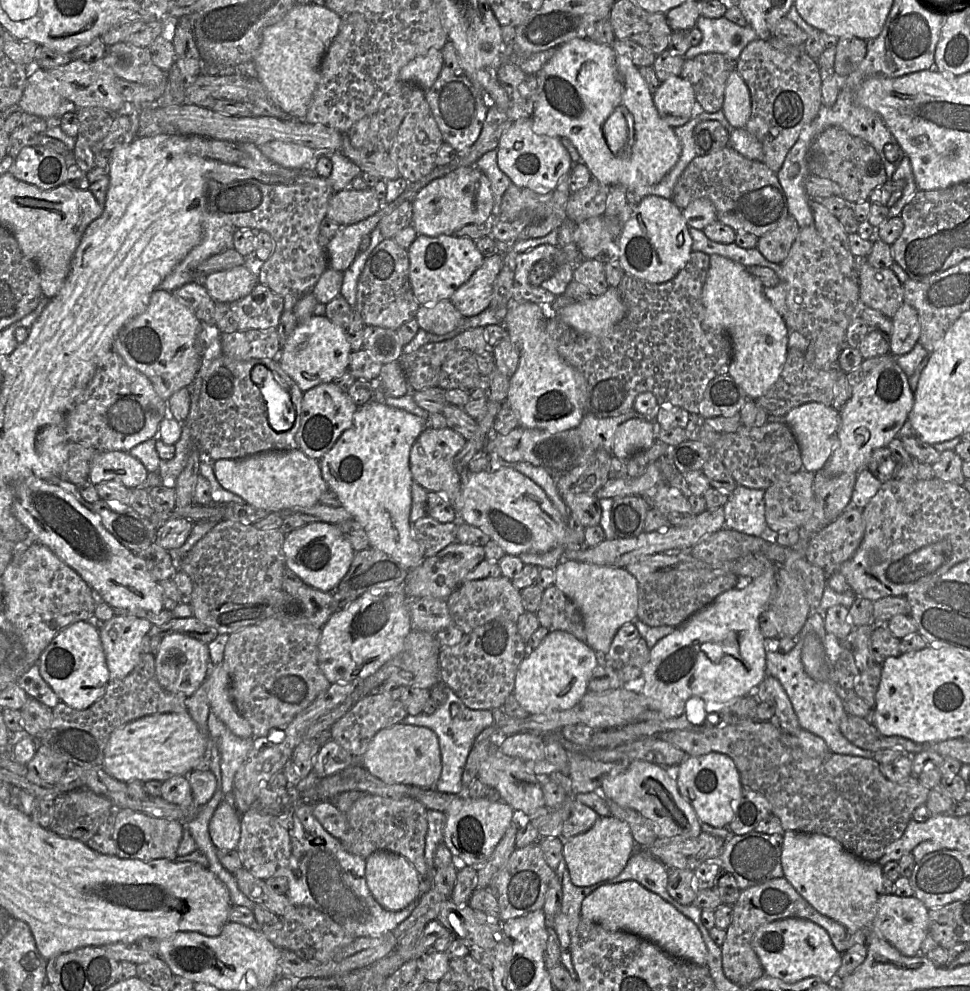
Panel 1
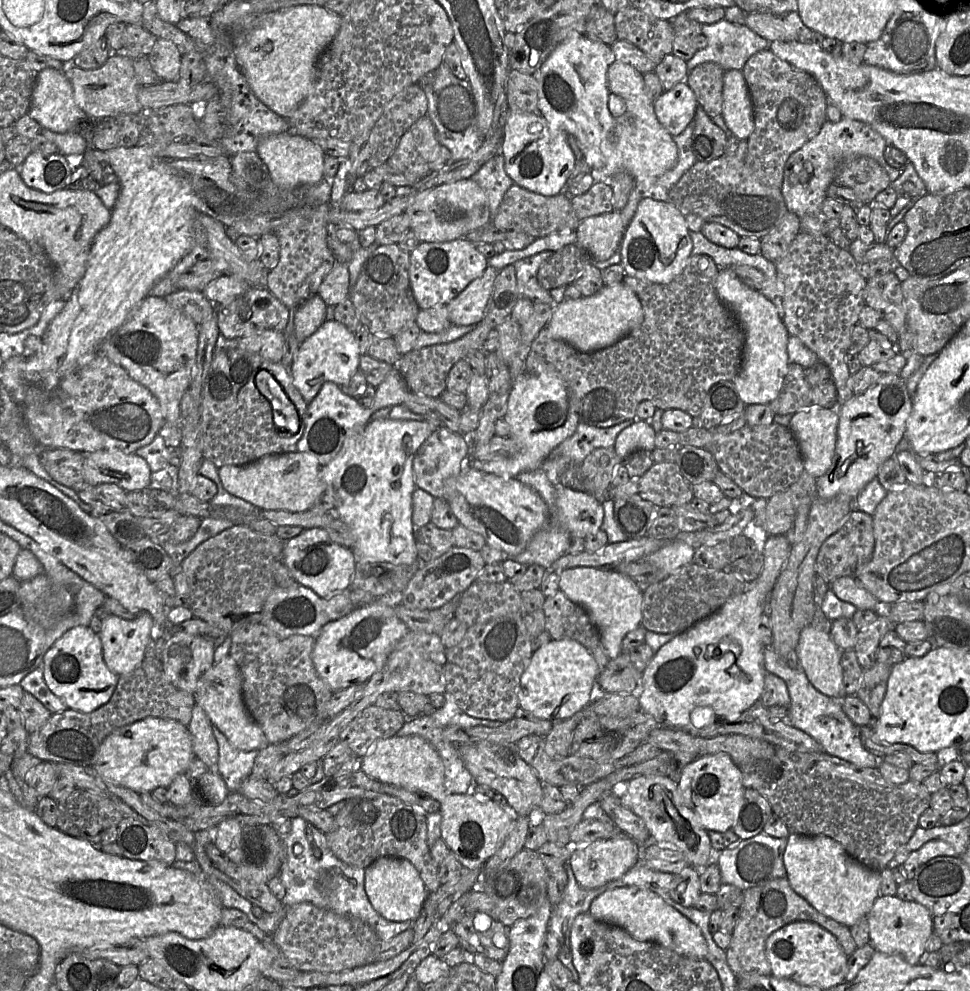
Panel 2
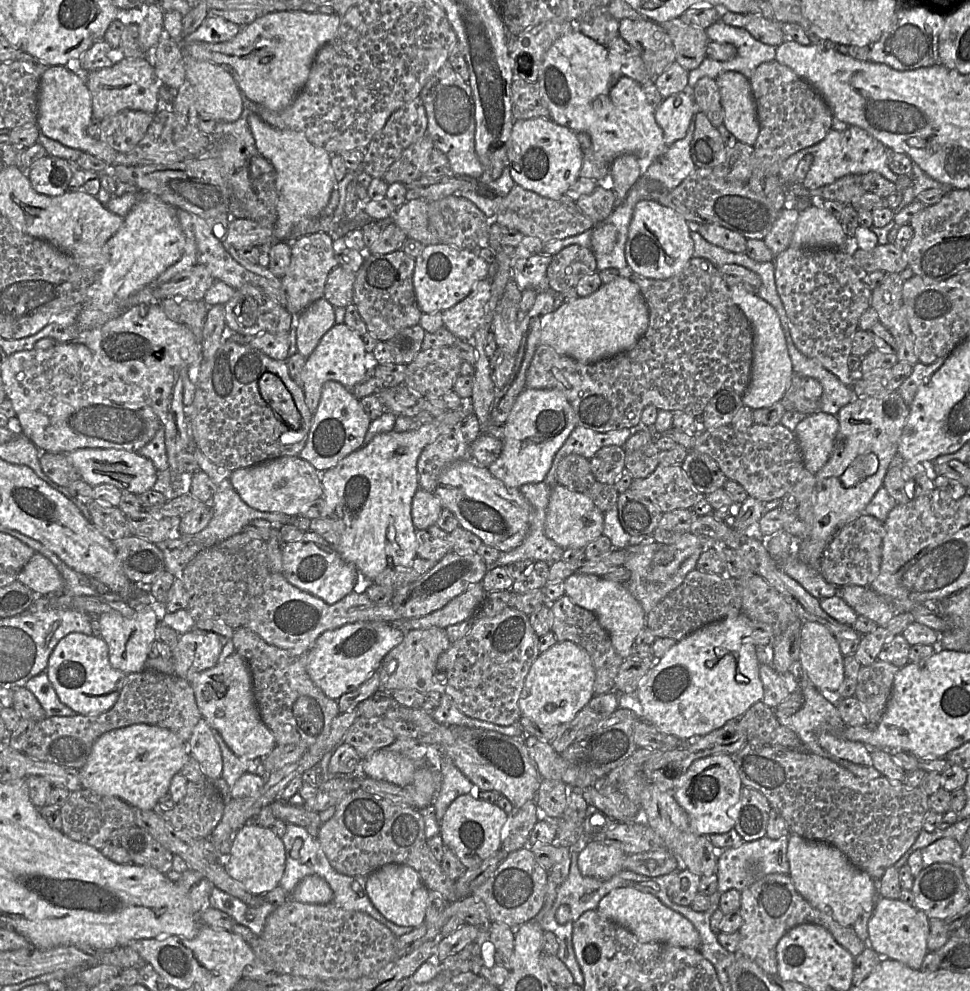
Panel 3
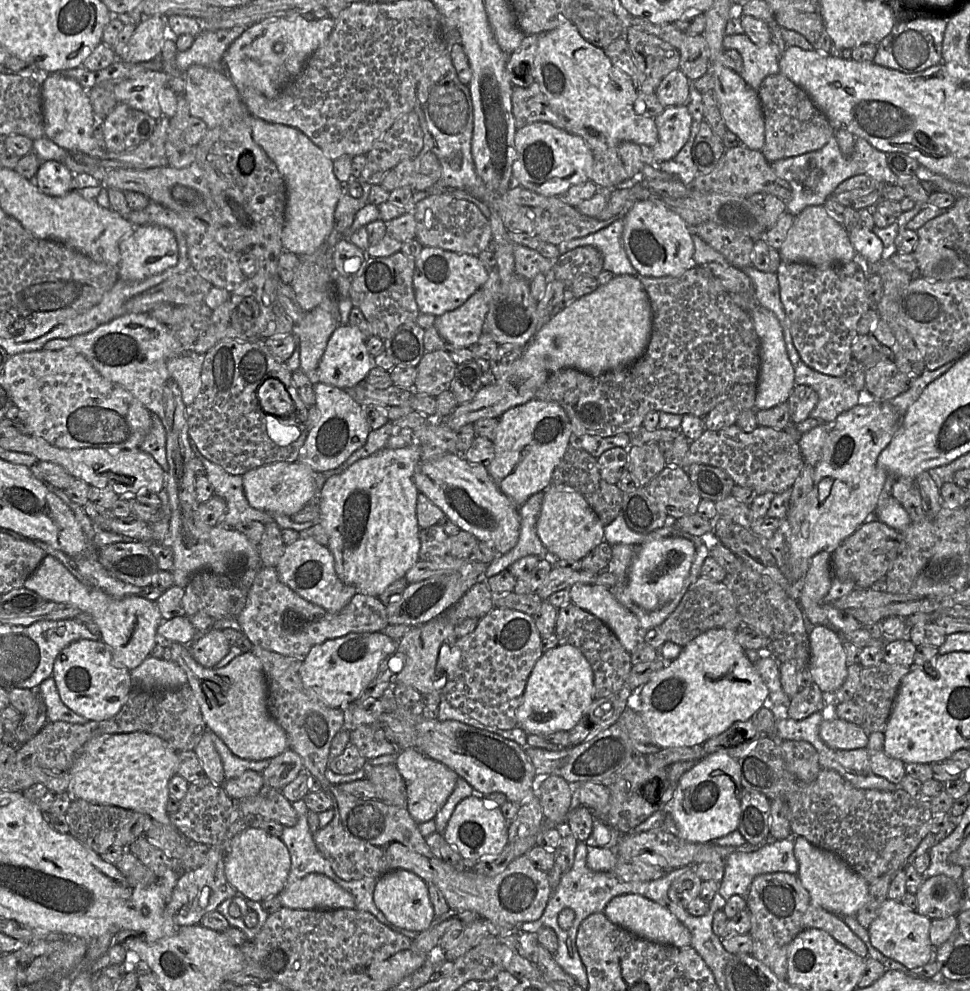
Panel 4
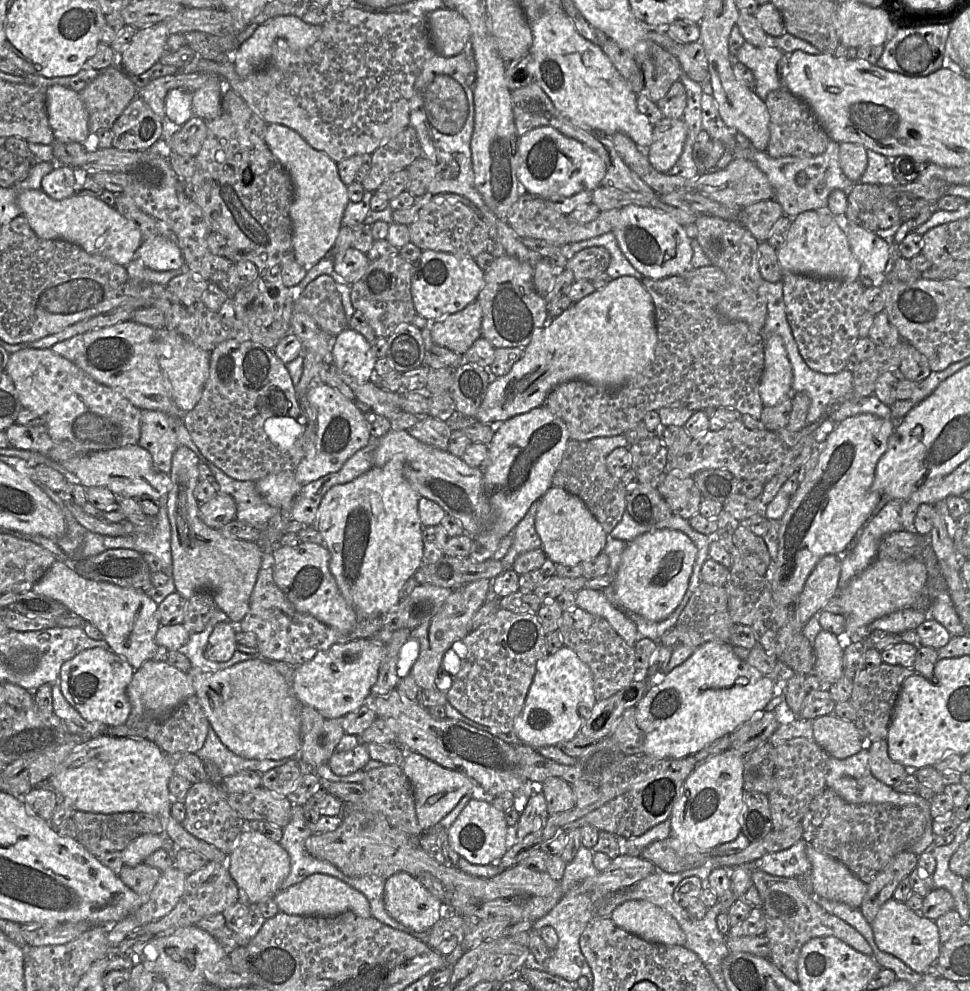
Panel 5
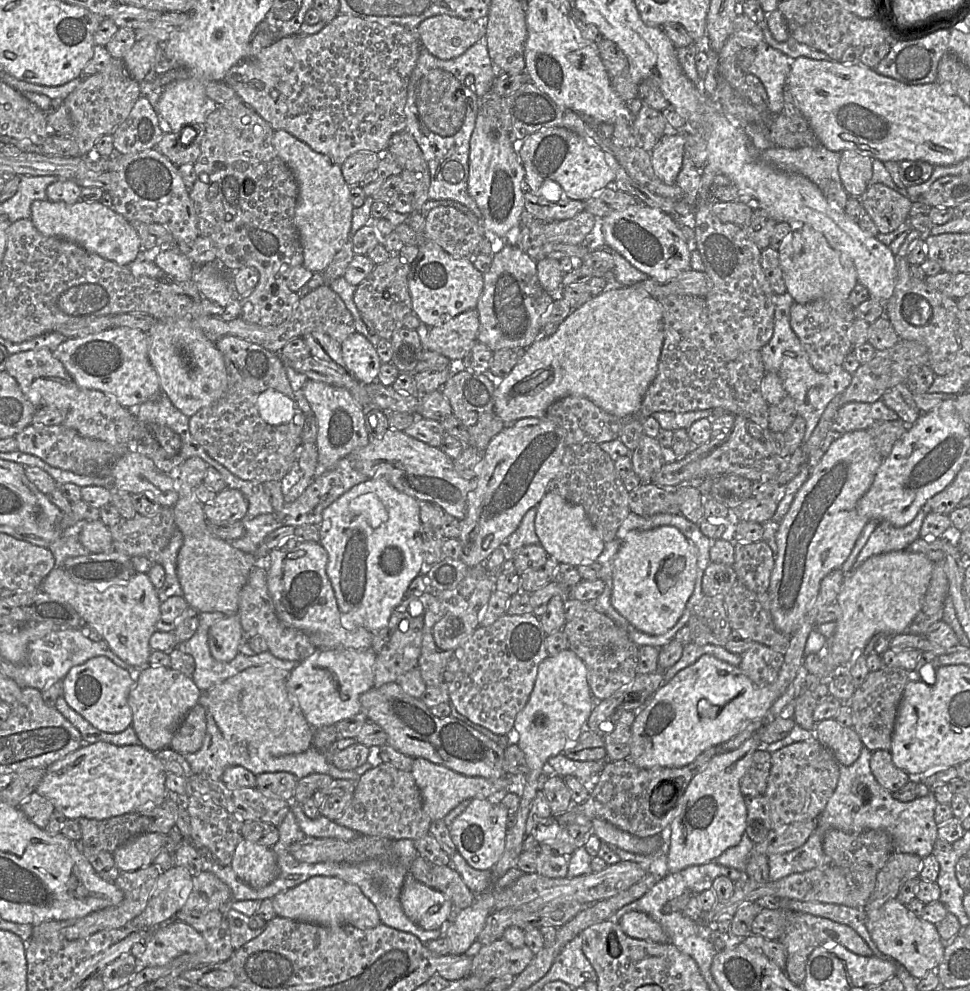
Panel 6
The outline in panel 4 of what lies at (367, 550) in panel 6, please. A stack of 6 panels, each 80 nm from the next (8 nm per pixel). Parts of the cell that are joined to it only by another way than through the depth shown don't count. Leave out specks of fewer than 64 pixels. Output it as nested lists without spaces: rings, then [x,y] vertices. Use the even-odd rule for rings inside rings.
[[[416,442],[399,449],[384,448],[356,461],[342,473],[329,477],[320,491],[318,522],[328,535],[327,547],[334,557],[336,574],[343,583],[354,586],[359,593],[378,597],[389,585],[404,578],[419,560],[420,527],[416,517],[419,491],[415,483],[415,468],[420,457],[420,446]]]

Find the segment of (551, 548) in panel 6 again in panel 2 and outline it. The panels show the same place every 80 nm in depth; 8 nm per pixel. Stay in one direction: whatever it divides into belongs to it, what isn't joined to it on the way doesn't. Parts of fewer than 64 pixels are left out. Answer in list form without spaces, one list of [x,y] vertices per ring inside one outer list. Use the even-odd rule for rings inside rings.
[[[557,485],[556,506],[560,524],[570,534],[585,539],[601,529],[604,509],[592,494]]]

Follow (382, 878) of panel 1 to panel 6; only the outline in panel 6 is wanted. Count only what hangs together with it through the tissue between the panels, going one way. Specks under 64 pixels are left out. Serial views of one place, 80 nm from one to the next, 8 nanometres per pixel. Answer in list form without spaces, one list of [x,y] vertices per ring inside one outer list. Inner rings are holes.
[[[407,874],[400,902],[406,916],[425,930],[439,929],[452,918],[452,904],[442,892],[428,887]]]

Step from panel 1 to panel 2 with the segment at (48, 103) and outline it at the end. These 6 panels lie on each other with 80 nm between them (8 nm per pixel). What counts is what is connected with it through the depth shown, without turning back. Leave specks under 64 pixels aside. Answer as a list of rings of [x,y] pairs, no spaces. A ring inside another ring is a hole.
[[[53,68],[36,74],[27,114],[42,128],[56,133],[75,132],[75,126],[86,117],[76,104],[71,83],[64,72]]]

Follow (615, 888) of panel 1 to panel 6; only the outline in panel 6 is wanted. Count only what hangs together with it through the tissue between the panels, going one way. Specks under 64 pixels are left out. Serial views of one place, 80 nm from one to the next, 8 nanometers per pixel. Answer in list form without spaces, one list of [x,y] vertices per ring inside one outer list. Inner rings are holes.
[[[627,912],[620,918],[619,924],[622,930],[632,938],[656,943],[669,942],[668,934],[662,926],[644,912]]]

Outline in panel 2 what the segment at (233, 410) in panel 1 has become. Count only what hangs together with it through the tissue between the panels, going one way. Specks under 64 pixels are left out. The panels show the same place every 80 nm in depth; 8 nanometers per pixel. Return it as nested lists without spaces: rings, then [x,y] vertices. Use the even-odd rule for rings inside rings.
[[[239,348],[216,349],[203,383],[201,396],[200,426],[202,432],[203,458],[210,460],[217,467],[224,465],[246,465],[264,456],[297,451],[297,444],[304,433],[306,426],[306,412],[308,404],[293,382],[289,370],[281,362],[272,362],[262,356]],[[267,370],[281,383],[285,392],[294,403],[299,413],[299,430],[295,433],[284,432],[279,425],[276,415],[276,424],[273,418],[273,409],[270,402],[258,390],[255,382],[257,373]]]

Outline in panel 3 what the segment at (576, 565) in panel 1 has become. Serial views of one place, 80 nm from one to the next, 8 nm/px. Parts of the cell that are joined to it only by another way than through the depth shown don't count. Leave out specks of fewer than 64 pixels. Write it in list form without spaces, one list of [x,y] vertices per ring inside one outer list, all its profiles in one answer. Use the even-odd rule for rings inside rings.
[[[573,574],[563,581],[565,595],[574,604],[593,612],[600,624],[607,630],[616,652],[622,658],[630,656],[634,641],[645,627],[646,614],[639,601],[622,583],[605,579],[603,576]]]

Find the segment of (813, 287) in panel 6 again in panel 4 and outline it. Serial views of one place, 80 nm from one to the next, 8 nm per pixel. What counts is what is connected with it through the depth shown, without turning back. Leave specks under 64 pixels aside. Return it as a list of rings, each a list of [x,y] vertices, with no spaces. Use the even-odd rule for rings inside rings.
[[[823,205],[809,206],[795,217],[779,253],[784,262],[807,263],[821,268],[851,262],[856,256],[849,233]]]

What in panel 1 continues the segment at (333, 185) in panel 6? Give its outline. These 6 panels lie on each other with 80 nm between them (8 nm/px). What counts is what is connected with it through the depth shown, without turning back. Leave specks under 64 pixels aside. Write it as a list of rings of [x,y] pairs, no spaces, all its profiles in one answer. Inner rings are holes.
[[[281,140],[264,143],[259,149],[271,161],[293,170],[314,172],[318,159],[316,150]]]

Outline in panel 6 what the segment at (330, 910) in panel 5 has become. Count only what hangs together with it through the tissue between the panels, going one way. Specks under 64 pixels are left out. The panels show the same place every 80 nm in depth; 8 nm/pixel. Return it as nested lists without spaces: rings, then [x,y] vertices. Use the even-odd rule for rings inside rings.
[[[314,876],[305,882],[282,891],[272,898],[277,916],[311,922],[323,926],[352,925],[359,929],[371,929],[381,924],[375,905],[362,890],[337,877]]]

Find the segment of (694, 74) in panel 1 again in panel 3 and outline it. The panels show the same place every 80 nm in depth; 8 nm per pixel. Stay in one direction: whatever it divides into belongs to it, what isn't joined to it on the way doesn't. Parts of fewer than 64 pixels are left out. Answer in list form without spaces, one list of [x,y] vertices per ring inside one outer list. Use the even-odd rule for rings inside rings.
[[[699,79],[693,88],[693,98],[697,108],[707,116],[713,126],[718,128],[724,123],[724,109],[716,79]]]

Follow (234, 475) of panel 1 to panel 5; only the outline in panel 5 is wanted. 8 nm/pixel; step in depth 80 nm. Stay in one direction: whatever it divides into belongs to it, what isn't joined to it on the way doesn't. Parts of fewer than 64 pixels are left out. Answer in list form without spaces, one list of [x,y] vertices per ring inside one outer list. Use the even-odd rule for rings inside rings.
[[[281,471],[255,482],[256,489],[272,507],[288,510],[302,485],[296,480],[295,471]]]

